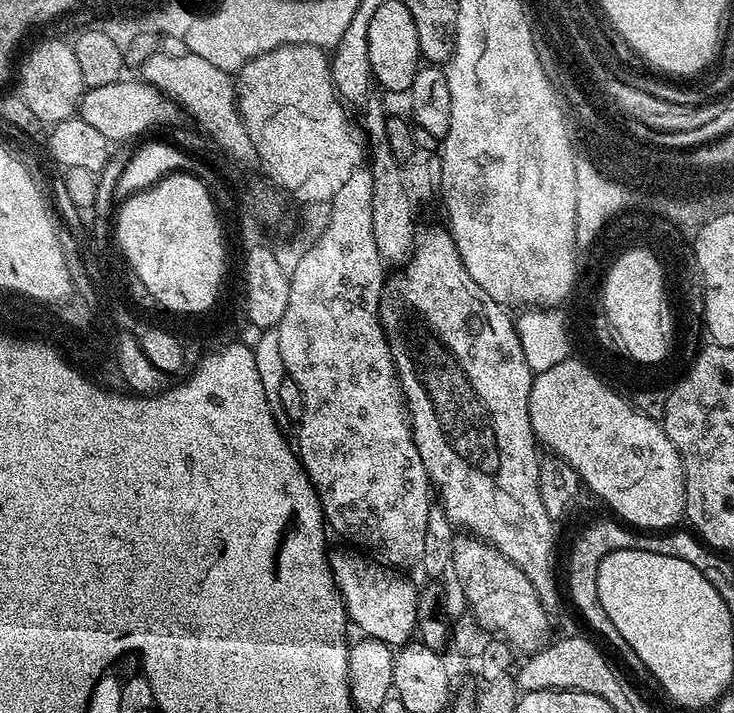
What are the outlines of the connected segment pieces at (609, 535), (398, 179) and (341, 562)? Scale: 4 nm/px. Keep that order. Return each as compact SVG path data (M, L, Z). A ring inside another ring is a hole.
M619 519L612 520L596 520L593 524L588 524L576 536L576 541L572 544L572 549L568 552L568 596L572 599L574 607L580 611L580 616L597 632L595 635L599 637L605 645L609 644L614 651L620 655L619 663L629 668L634 675L640 680L647 681L649 679L646 666L642 662L642 658L638 658L638 654L634 654L634 650L630 650L630 642L626 642L626 638L622 638L622 634L618 634L618 630L614 630L614 622L610 622L610 618L606 618L606 610L600 612L602 608L596 608L596 601L599 600L598 594L592 596L592 576L598 578L598 566L602 562L602 558L606 558L606 554L610 554L614 550L622 550L623 548L645 548L651 552L661 552L668 556L668 548L664 548L664 544L696 544L701 539L691 531L680 532L681 530L636 530L625 526Z
M369 99L362 108L366 129L366 140L370 145L370 167L374 178L374 242L378 242L378 254L385 265L401 265L412 251L416 225L412 222L412 206L414 200L403 189L403 176L401 165L391 152L390 143L387 142L386 126L384 120L386 110L376 101Z
M334 551L330 556L332 575L336 578L340 595L344 597L349 621L356 625L368 620L366 632L369 637L381 640L389 646L403 646L413 639L418 628L416 613L418 588L417 586L415 588L406 577L399 576L396 573L399 571L367 555L364 556L347 556L344 552Z

